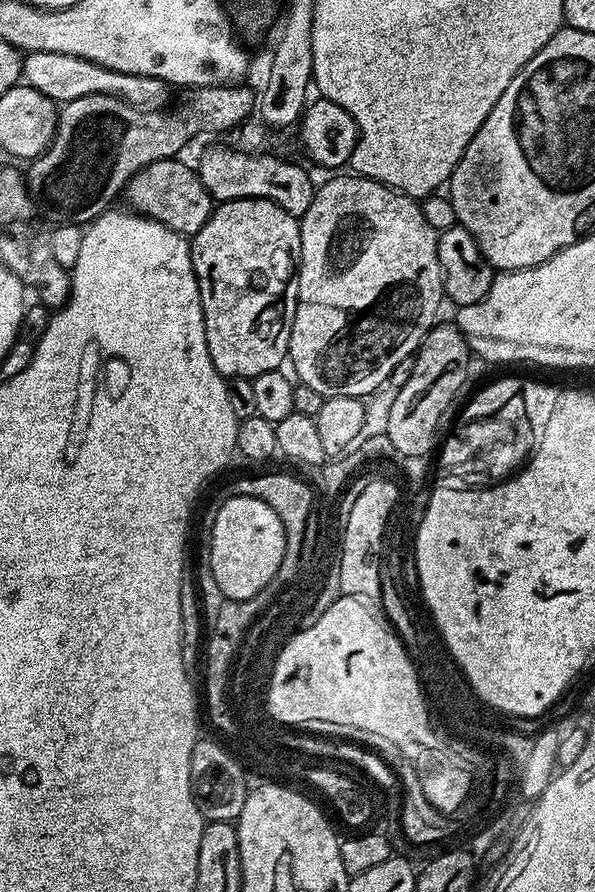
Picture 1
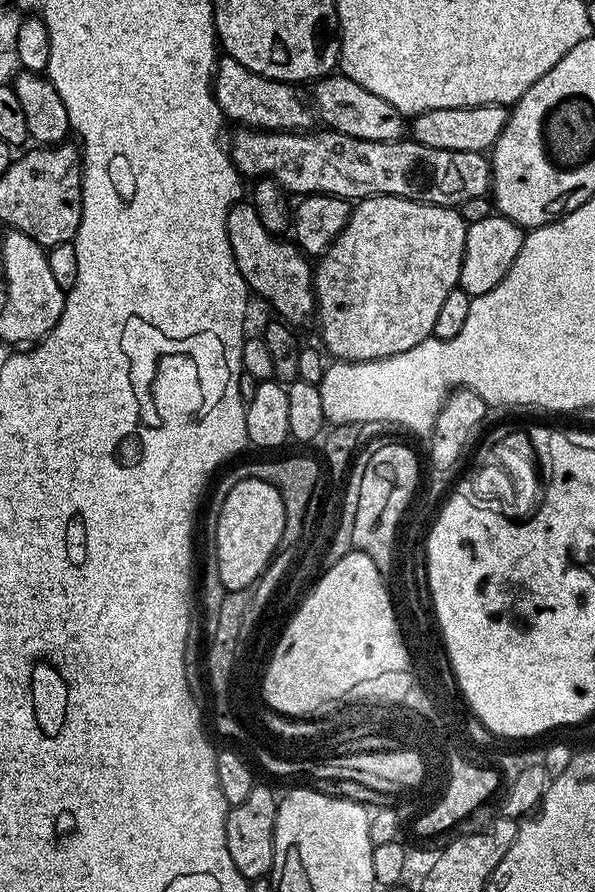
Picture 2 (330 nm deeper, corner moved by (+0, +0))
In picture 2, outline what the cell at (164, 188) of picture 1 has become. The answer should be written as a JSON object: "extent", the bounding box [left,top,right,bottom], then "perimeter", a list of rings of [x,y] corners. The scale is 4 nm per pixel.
{"extent":[226,202,314,322],"perimeter":[[[237,202],[233,204],[226,218],[226,234],[230,238],[230,250],[234,254],[234,262],[238,262],[238,270],[242,278],[248,283],[249,289],[256,292],[273,308],[277,317],[288,322],[304,320],[314,312],[314,268],[306,259],[303,252],[295,243],[288,244],[279,235],[273,234],[262,226],[262,218],[258,218],[255,206],[250,202]]]}

